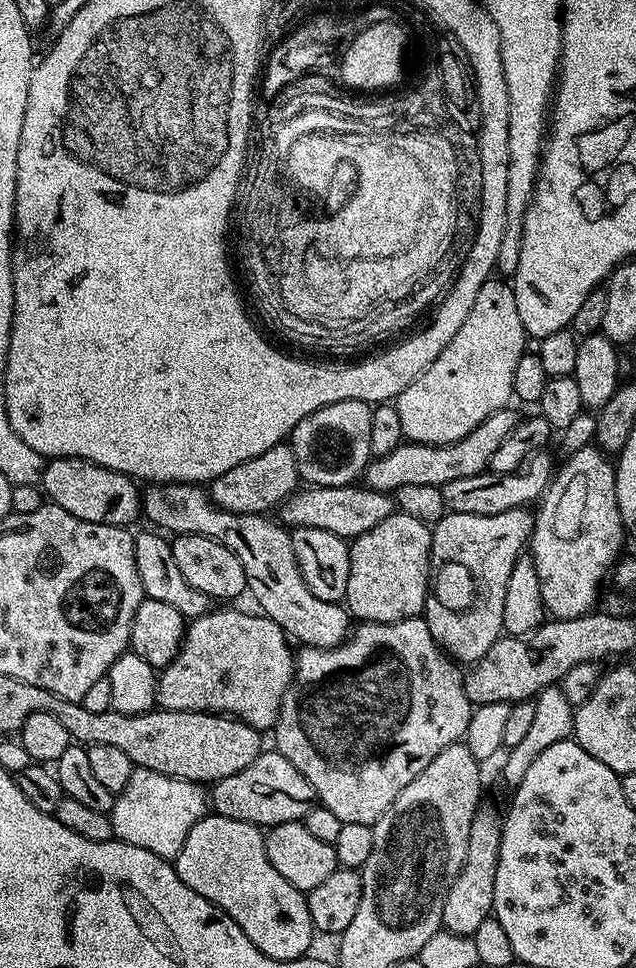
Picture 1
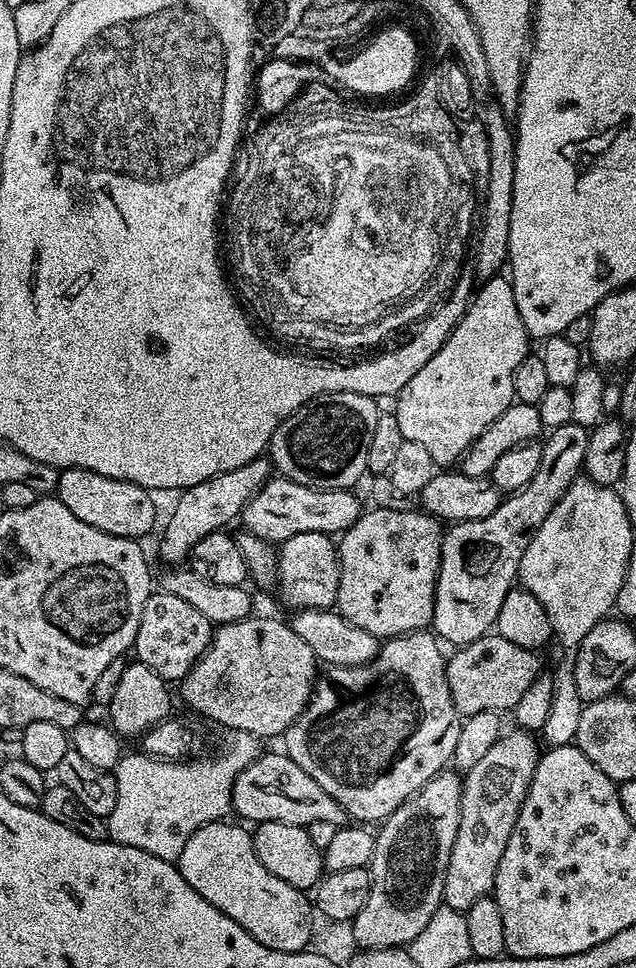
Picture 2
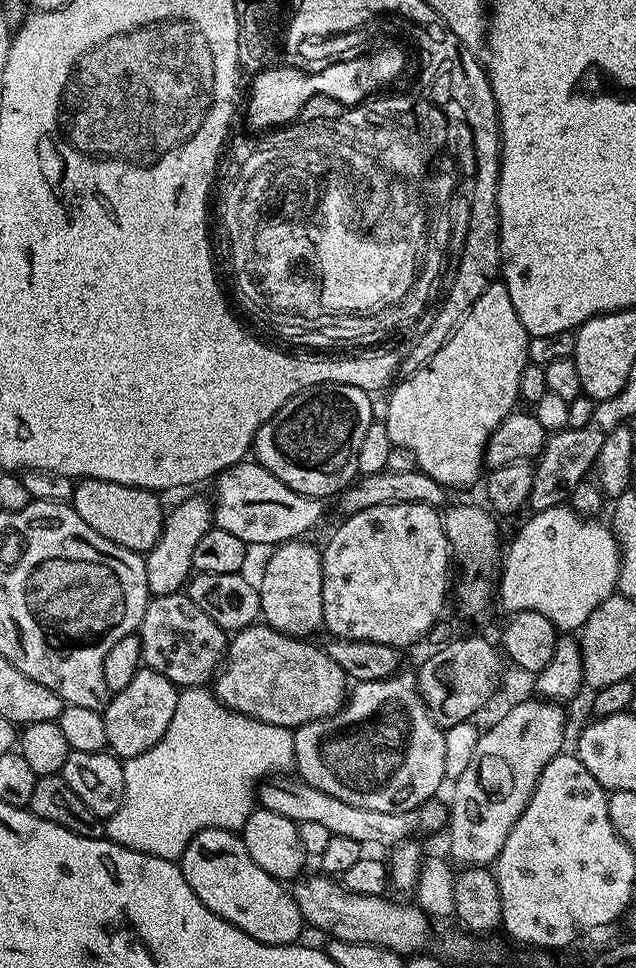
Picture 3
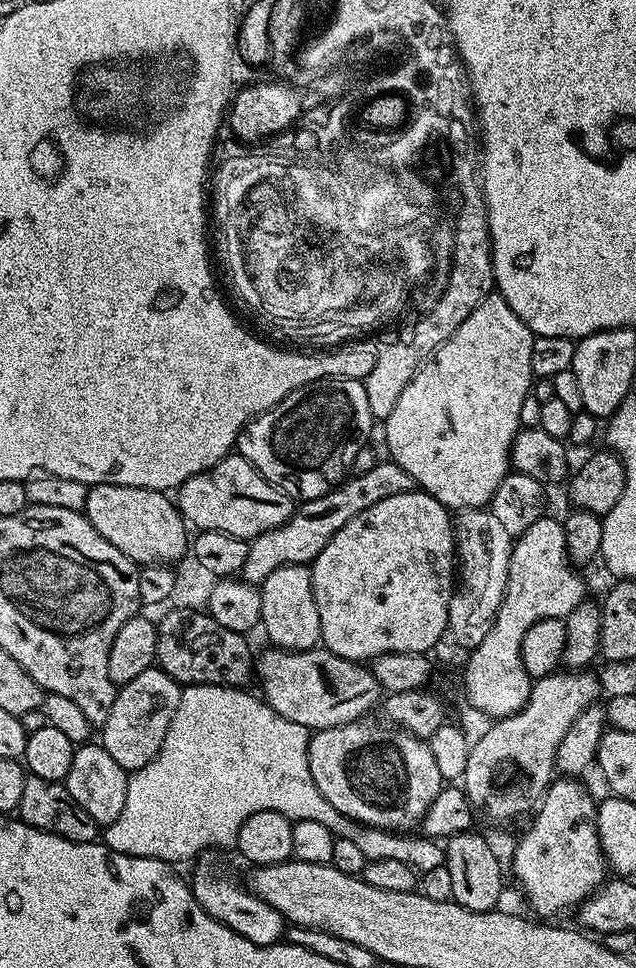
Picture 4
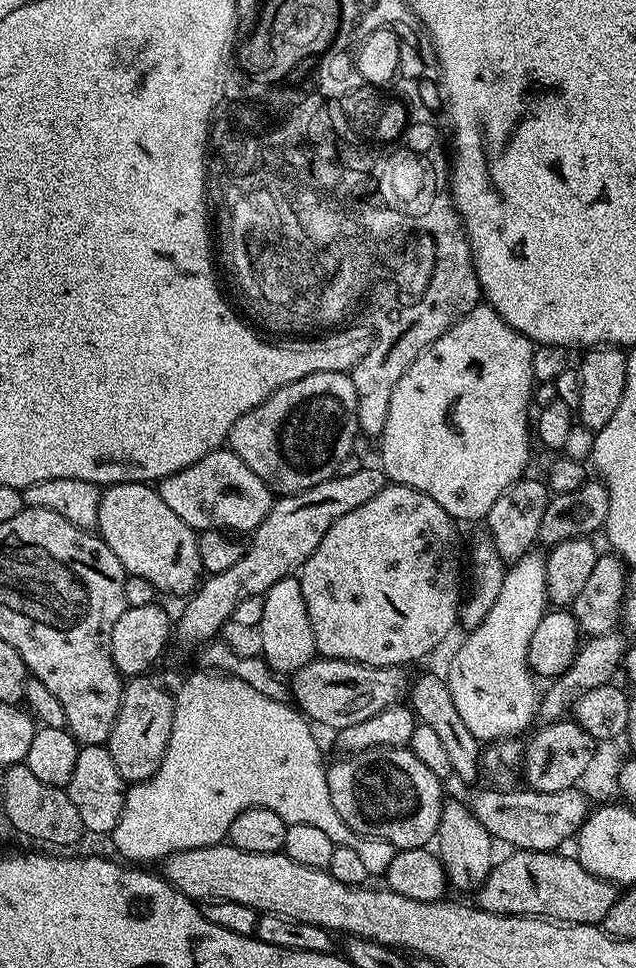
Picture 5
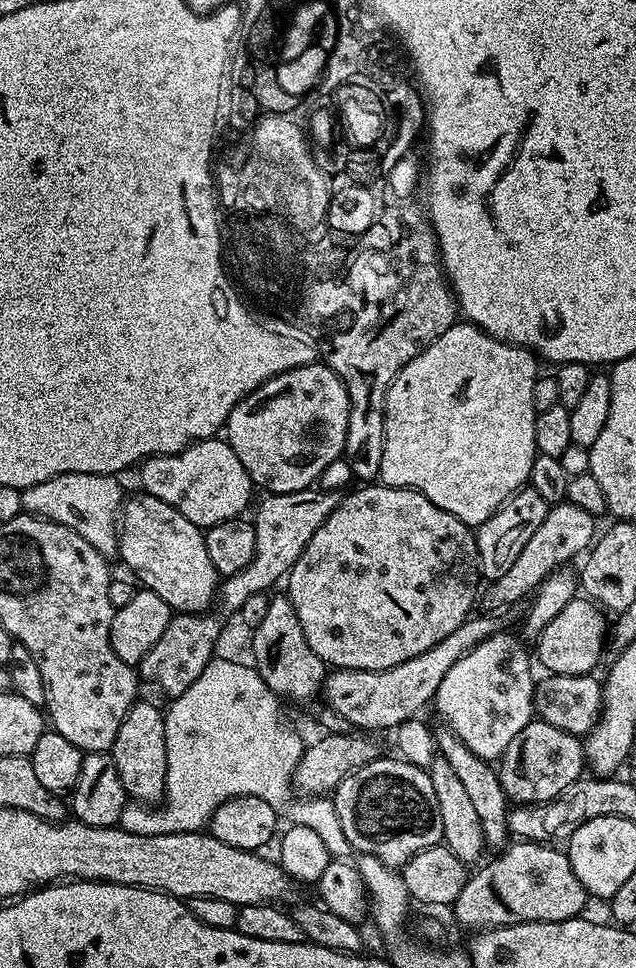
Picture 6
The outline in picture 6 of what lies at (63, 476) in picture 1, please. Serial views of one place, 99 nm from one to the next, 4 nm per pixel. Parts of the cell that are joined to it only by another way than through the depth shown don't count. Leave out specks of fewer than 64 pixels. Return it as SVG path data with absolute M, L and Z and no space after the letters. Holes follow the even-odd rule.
M139 494L140 496L129 495L125 499L122 509L122 515L118 520L118 556L119 559L124 559L124 564L141 580L143 587L149 592L158 594L158 598L162 598L162 602L166 602L172 607L173 613L179 614L182 612L194 612L204 614L209 611L208 608L218 596L218 577L214 570L214 562L210 562L210 554L206 554L206 542L204 541L204 532L197 524L190 522L190 518L182 518L182 514L178 510L174 510L174 506L166 506L166 502L162 502L162 498L154 498L147 494Z

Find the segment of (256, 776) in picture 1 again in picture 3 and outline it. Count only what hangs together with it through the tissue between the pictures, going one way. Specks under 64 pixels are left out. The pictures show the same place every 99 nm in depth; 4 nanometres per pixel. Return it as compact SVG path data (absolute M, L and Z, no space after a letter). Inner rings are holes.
M272 778L259 789L259 807L270 810L274 814L282 814L297 822L322 822L332 836L354 838L362 846L381 844L385 850L391 850L397 844L420 836L432 836L435 832L443 833L448 827L450 808L440 798L427 800L414 810L405 812L383 812L382 810L362 810L362 806L350 806L342 802L342 798L334 798L314 786L304 783L299 778Z

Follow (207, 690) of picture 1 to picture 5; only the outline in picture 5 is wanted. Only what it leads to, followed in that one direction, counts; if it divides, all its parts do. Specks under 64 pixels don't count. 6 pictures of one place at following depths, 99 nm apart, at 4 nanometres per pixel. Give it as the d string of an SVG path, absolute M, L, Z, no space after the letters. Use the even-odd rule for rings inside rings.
M317 658L291 677L292 699L313 725L325 724L331 730L339 730L366 722L366 718L374 718L374 714L401 703L410 692L410 676L404 672L407 671L400 666L375 668L353 660Z

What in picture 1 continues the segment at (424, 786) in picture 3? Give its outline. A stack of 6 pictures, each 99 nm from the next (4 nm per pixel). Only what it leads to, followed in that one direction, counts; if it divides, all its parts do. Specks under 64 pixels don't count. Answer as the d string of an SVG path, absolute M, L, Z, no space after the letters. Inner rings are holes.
M420 616L385 624L360 622L351 629L348 639L343 640L338 646L333 648L301 647L295 653L292 684L282 698L280 716L274 725L275 751L282 753L290 762L294 762L296 769L304 775L306 782L310 782L310 786L315 790L317 801L326 810L330 810L330 814L337 816L344 824L358 822L373 825L376 819L392 805L394 798L398 798L398 794L402 794L402 790L406 790L406 786L410 786L410 782L414 782L414 778L418 778L418 774L422 774L422 770L426 770L426 766L430 766L430 762L434 762L434 758L438 758L438 754L442 754L446 746L463 741L464 731L468 729L474 705L464 689L465 673L459 670L461 671L457 661L445 655L430 634L428 623Z

